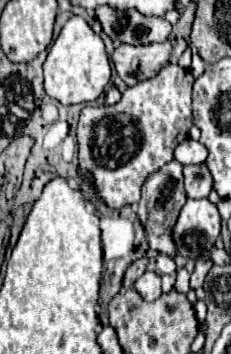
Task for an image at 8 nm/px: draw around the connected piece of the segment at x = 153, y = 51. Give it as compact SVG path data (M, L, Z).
M170 42L144 46L120 44L112 54L112 62L116 66L118 76L128 86L134 86L140 80L156 76L170 62L170 54L172 54Z

